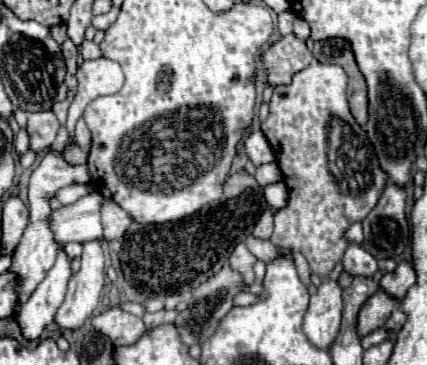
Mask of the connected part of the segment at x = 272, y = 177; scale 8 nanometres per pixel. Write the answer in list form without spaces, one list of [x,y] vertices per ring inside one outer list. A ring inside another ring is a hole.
[[[262,164],[262,166],[257,168],[255,178],[262,187],[274,184],[282,179],[278,173],[278,168],[273,167],[271,164]]]

